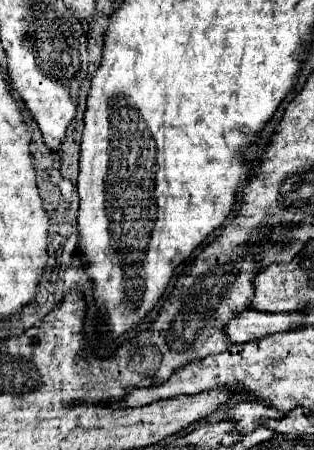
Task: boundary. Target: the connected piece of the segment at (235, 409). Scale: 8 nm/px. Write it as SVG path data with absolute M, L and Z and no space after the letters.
M237 402L225 410L225 420L239 424L239 430L243 434L253 432L263 418L279 418L279 416L283 416L279 410L269 408L261 402Z

